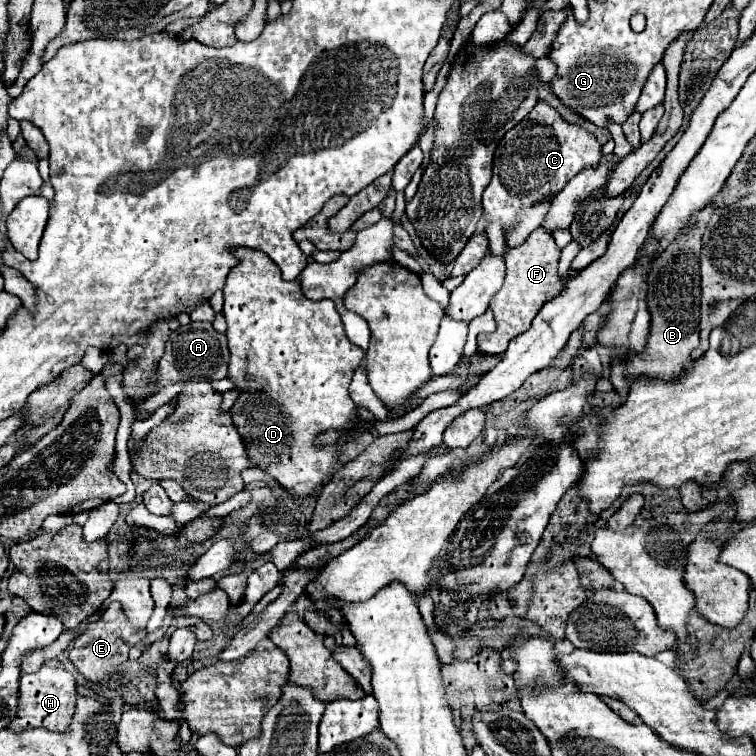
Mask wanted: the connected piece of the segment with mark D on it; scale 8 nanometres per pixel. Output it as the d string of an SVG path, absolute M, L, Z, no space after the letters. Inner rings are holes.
M235 248L235 256L239 258L239 264L229 272L223 288L223 314L227 318L225 336L229 340L231 352L227 378L241 388L241 396L235 400L229 414L233 426L245 442L251 466L267 472L297 498L307 498L333 478L339 456L357 436L357 406L349 396L349 384L365 352L347 340L341 316L331 300L305 298L301 284L297 280L285 282L273 260L259 250ZM327 430L337 430L341 436L335 444L317 446L317 436L325 434Z

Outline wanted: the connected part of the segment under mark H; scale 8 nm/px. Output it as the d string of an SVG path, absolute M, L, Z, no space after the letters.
M41 666L37 672L23 674L19 680L19 720L13 722L9 728L13 732L21 732L43 726L51 732L65 732L73 718L75 698L77 698L77 684L67 670Z

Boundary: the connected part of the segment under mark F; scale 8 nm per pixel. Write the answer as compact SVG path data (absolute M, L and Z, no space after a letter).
M537 228L535 232L531 232L521 246L507 250L505 282L503 282L503 288L491 298L491 306L489 306L495 314L497 330L493 334L489 334L487 340L477 338L481 352L503 354L507 344L513 338L517 338L517 334L521 334L529 328L529 324L533 322L533 316L541 310L541 304L545 304L545 300L549 300L549 298L557 296L557 292L561 292L561 288L567 284L567 280L559 280L559 276L557 276L559 254L561 254L561 250L555 246L553 236L549 232L545 232L543 228Z

